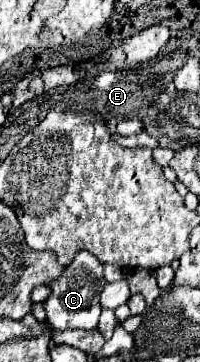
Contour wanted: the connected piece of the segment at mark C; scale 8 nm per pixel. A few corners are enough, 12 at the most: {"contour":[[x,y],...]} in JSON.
{"contour":[[80,252],[44,302],[56,330],[94,330],[104,266]]}

